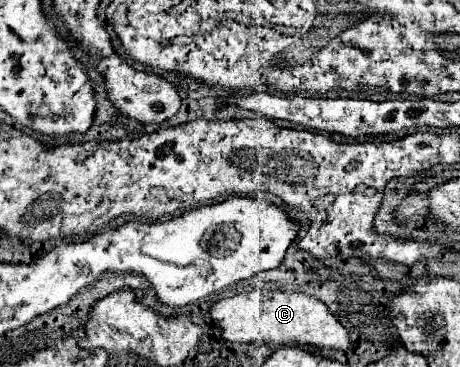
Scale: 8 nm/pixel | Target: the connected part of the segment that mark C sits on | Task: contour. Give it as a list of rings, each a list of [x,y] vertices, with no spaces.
[[[252,290],[218,300],[210,308],[210,314],[214,322],[220,326],[222,338],[228,342],[264,340],[276,344],[298,342],[302,346],[316,346],[316,348],[338,348],[338,350],[350,348],[350,338],[346,328],[332,316],[332,312],[320,300],[300,292]]]

